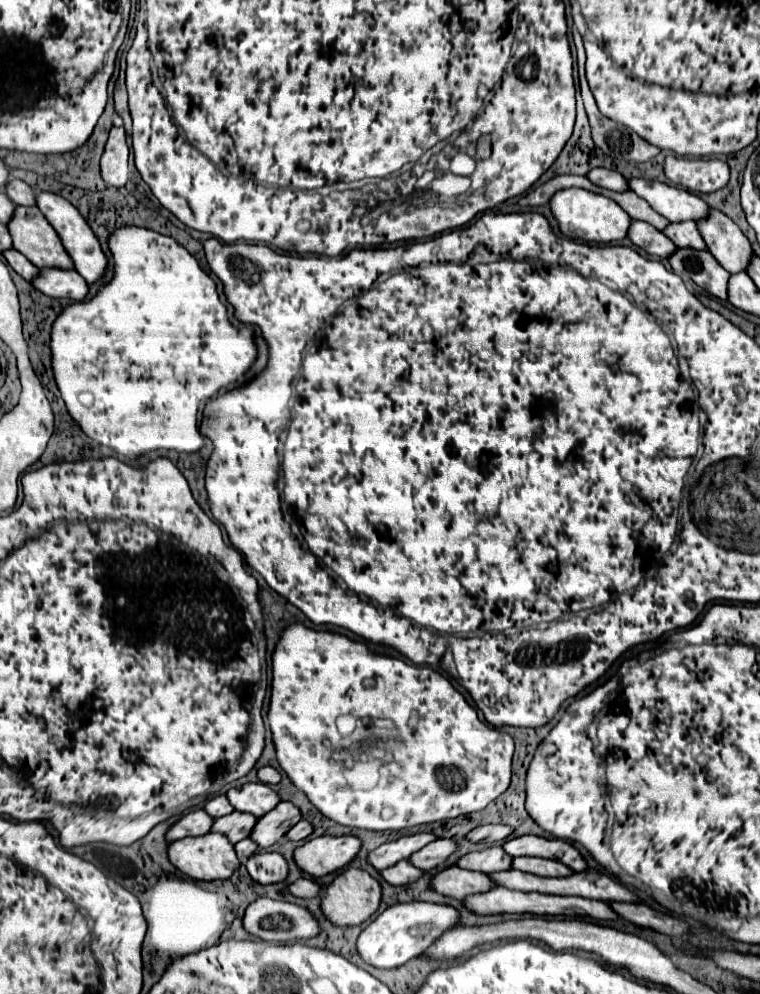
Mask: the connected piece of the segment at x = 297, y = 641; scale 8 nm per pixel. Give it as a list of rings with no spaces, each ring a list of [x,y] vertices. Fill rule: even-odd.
[[[301,624],[289,626],[283,634],[281,640],[273,652],[273,690],[271,690],[271,704],[269,704],[269,726],[273,732],[273,742],[277,748],[277,760],[281,768],[287,772],[291,782],[307,794],[311,804],[327,818],[353,826],[353,828],[365,828],[365,830],[403,830],[419,824],[431,824],[437,820],[445,818],[457,818],[461,814],[469,814],[475,810],[483,810],[489,802],[493,802],[499,794],[503,794],[509,788],[511,782],[511,758],[513,758],[513,738],[505,732],[499,732],[497,728],[481,722],[477,718],[477,712],[465,702],[465,698],[451,686],[447,678],[443,678],[439,672],[427,668],[427,666],[415,666],[407,664],[399,658],[389,658],[381,654],[369,652],[367,644],[349,640],[347,636],[341,634],[331,634],[331,632],[315,632],[309,630]],[[339,714],[355,714],[363,724],[359,724],[359,730],[353,732],[351,736],[343,738],[337,732],[335,718]],[[387,718],[395,724],[393,730],[377,730],[373,724],[367,724],[371,720]],[[441,782],[457,782],[457,792],[449,790]]]

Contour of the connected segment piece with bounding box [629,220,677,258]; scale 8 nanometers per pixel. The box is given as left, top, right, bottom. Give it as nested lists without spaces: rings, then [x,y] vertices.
[[[633,220],[629,228],[629,240],[639,248],[643,248],[647,254],[659,258],[669,258],[677,250],[677,246],[663,232],[659,232],[651,224],[637,222],[637,220]]]

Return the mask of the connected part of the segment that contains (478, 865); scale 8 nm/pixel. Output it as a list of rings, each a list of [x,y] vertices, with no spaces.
[[[491,846],[481,852],[471,852],[471,854],[463,856],[459,860],[459,866],[467,868],[467,870],[479,870],[479,872],[493,874],[493,872],[509,870],[511,862],[513,862],[513,858],[503,850],[503,846]]]

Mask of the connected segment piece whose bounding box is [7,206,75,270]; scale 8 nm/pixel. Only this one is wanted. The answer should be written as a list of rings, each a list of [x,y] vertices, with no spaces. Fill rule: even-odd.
[[[17,206],[11,224],[7,224],[13,246],[37,268],[61,268],[75,270],[73,260],[65,254],[61,238],[47,222],[37,206]]]

